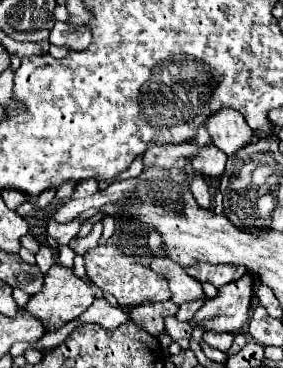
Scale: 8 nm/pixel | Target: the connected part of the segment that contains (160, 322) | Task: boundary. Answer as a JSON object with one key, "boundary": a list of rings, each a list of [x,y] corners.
{"boundary":[[[167,300],[167,302],[147,302],[147,304],[133,306],[129,310],[129,318],[133,322],[141,324],[149,334],[159,336],[165,330],[165,318],[175,316],[177,310],[179,310],[179,306],[171,300]]]}

